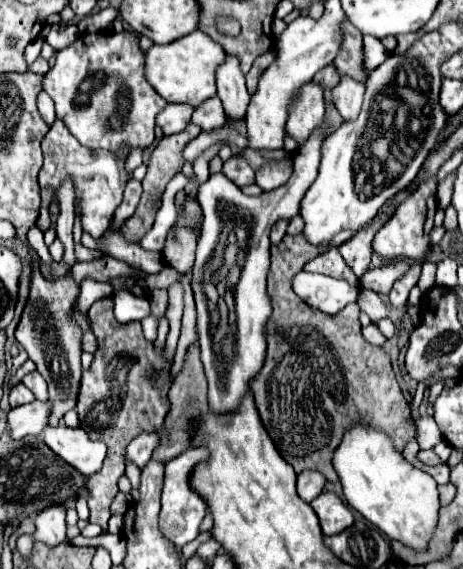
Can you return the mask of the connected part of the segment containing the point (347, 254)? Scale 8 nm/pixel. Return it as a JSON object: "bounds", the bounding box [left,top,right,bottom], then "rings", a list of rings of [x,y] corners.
{"bounds":[339,216,389,278],"rings":[[[377,216],[377,220],[373,222],[373,226],[369,226],[367,230],[361,230],[357,236],[353,236],[351,240],[347,240],[345,244],[339,246],[339,252],[345,260],[345,264],[355,272],[357,278],[361,278],[371,262],[371,242],[375,232],[381,228],[381,224],[387,220],[389,216]]]}

